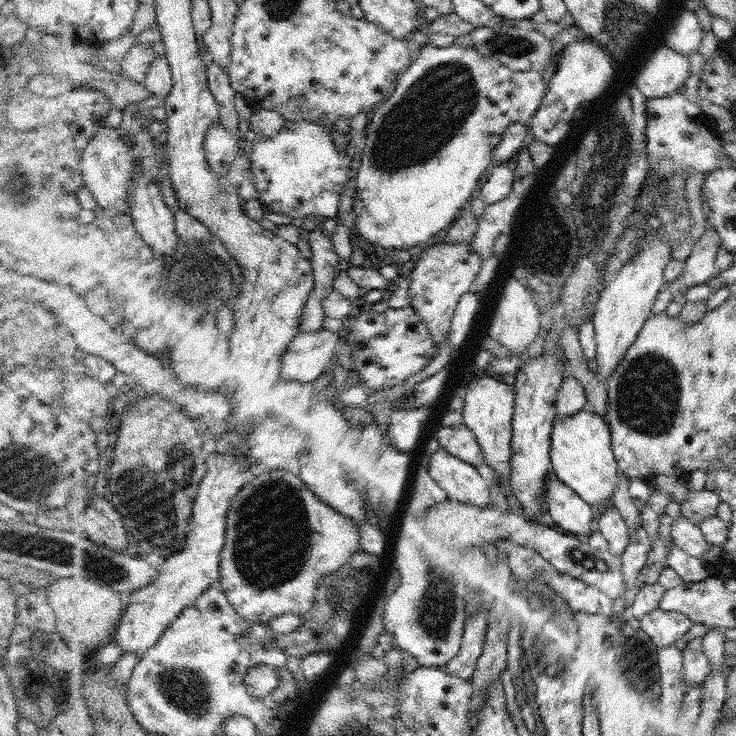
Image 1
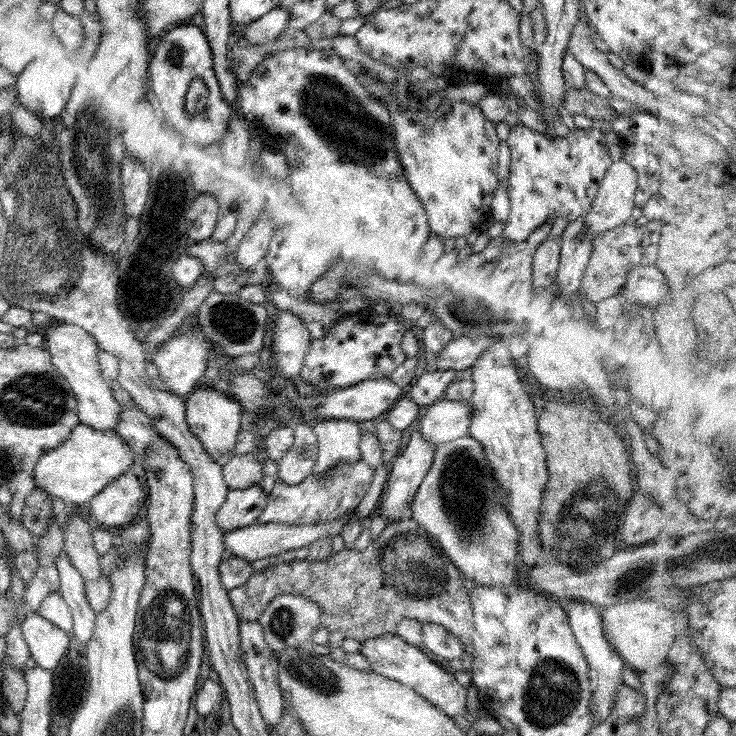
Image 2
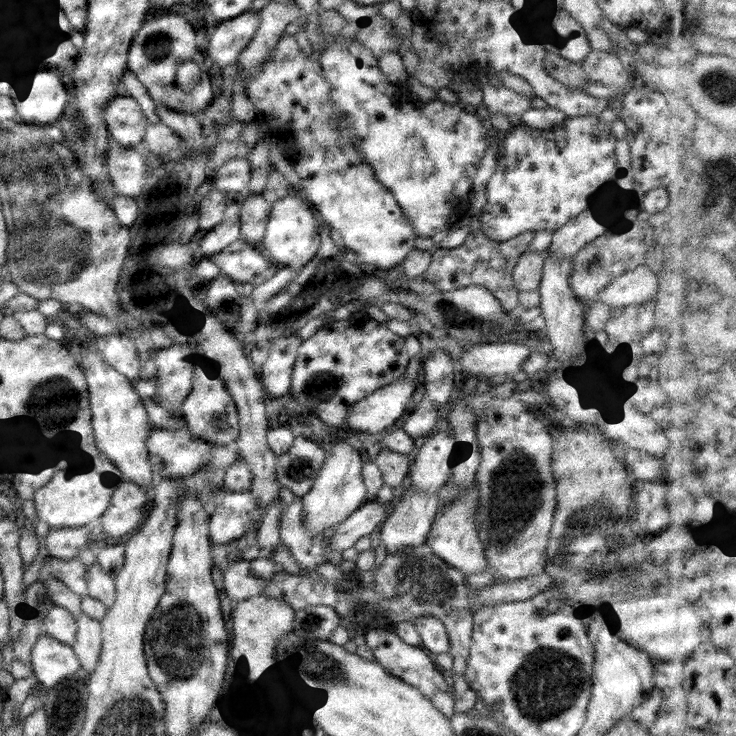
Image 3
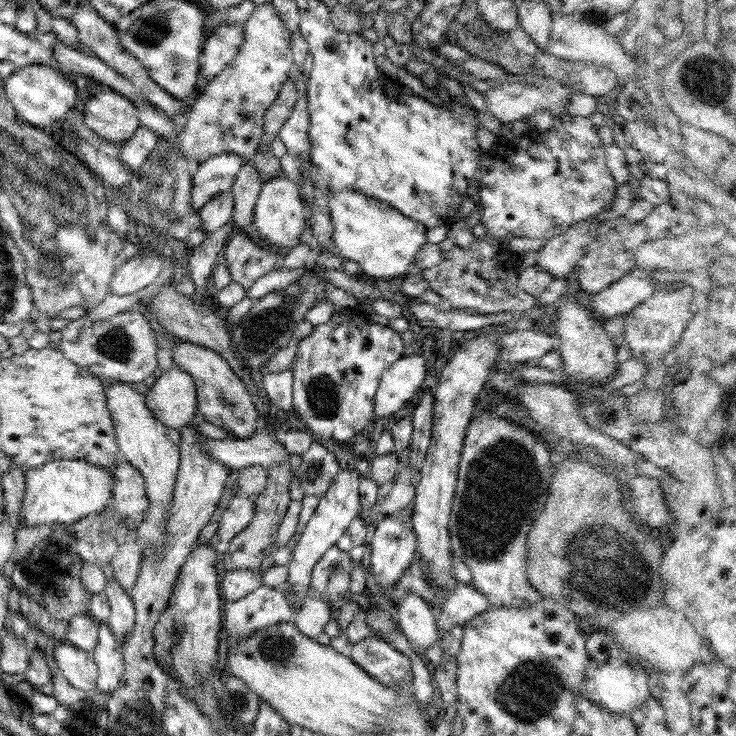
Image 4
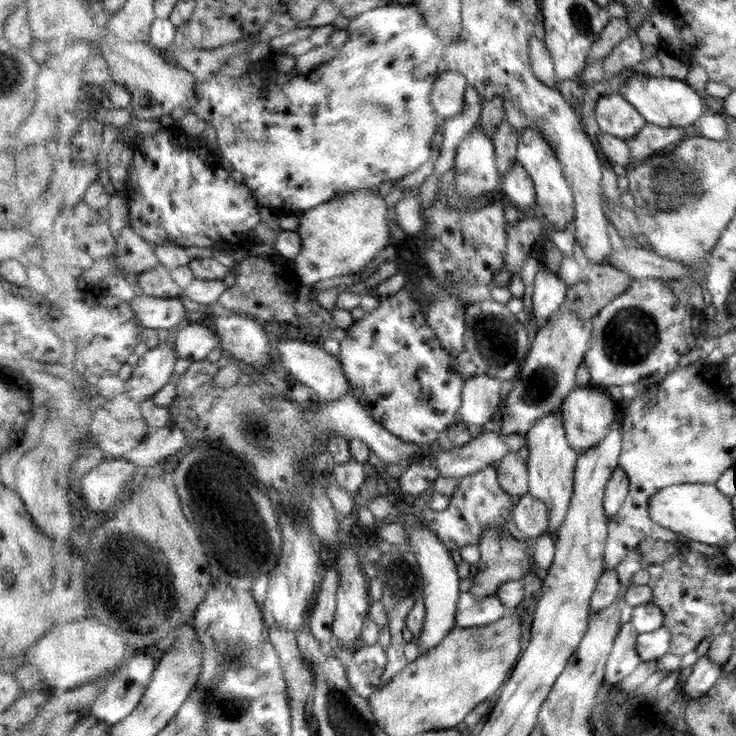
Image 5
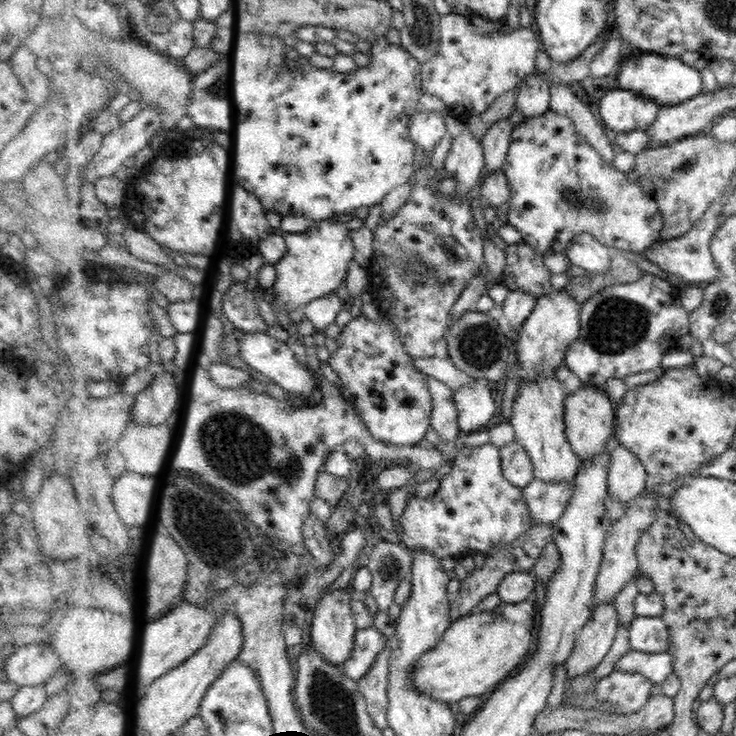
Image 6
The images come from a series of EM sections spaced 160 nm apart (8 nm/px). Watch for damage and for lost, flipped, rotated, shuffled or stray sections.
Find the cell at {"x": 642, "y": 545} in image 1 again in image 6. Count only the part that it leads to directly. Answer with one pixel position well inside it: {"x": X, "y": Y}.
{"x": 630, "y": 692}

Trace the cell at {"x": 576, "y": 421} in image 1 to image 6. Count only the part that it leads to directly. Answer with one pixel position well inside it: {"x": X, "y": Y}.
{"x": 717, "y": 511}

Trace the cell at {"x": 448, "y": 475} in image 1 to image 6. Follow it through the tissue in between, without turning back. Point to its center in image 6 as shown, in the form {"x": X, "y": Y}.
{"x": 546, "y": 501}

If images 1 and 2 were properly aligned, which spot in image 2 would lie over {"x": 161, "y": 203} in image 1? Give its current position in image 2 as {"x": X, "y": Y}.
{"x": 578, "y": 210}

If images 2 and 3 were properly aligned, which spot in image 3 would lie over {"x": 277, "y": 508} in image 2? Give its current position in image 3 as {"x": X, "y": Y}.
{"x": 287, "y": 514}

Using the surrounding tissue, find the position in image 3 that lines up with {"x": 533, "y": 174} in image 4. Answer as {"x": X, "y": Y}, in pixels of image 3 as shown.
{"x": 540, "y": 175}

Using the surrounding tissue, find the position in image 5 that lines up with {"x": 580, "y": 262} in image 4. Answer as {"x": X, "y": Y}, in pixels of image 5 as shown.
{"x": 172, "y": 270}

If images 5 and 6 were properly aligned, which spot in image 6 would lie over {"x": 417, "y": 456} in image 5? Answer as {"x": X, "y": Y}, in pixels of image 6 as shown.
{"x": 405, "y": 455}

